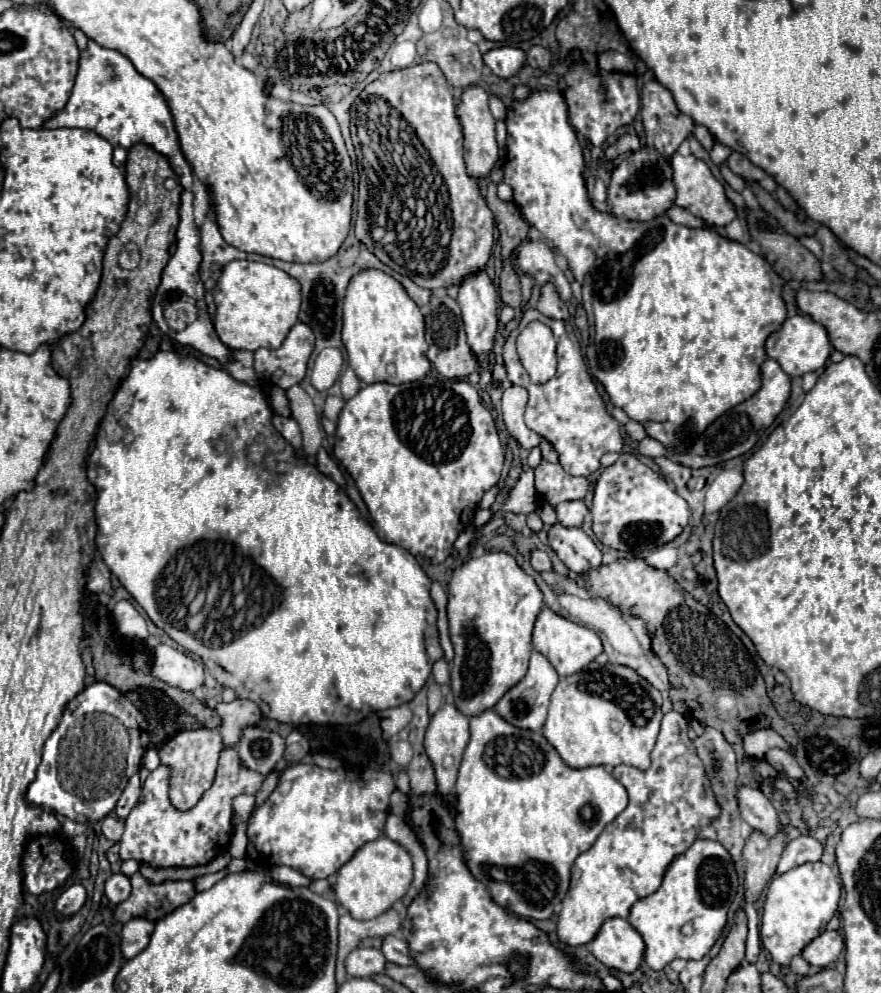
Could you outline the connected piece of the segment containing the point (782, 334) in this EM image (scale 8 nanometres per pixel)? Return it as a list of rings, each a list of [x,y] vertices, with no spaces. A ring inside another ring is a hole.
[[[794,315],[788,317],[782,327],[778,331],[774,331],[766,343],[766,353],[770,359],[776,359],[780,363],[780,367],[790,375],[790,377],[802,377],[808,371],[818,371],[826,365],[828,357],[830,357],[830,341],[828,335],[824,331],[824,327],[820,327],[820,323],[812,321],[806,315]]]

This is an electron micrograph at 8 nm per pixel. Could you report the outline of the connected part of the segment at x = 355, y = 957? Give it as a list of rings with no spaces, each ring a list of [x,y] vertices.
[[[358,947],[346,959],[346,973],[354,977],[370,977],[386,969],[386,959],[382,951],[374,947]]]

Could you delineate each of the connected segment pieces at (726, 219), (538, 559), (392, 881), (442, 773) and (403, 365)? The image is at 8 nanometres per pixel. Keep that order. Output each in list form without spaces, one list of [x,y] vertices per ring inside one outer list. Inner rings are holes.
[[[674,153],[672,159],[670,159],[670,165],[672,165],[672,171],[674,171],[672,181],[674,181],[674,187],[676,187],[674,203],[678,207],[684,207],[694,217],[700,217],[710,227],[724,227],[736,217],[734,207],[726,199],[722,183],[716,181],[716,177],[712,175],[712,171],[708,169],[708,165],[702,159],[694,157],[694,155],[682,157],[680,153]]]
[[[540,549],[530,551],[530,565],[536,571],[552,571],[552,563],[550,563],[548,553],[546,551],[540,551]]]
[[[382,835],[380,839],[362,845],[354,853],[354,857],[340,867],[336,881],[332,885],[332,893],[336,901],[354,919],[372,919],[372,915],[380,915],[380,911],[386,911],[396,899],[400,899],[408,891],[412,877],[414,871],[410,855],[398,843]]]
[[[452,703],[444,705],[430,721],[426,737],[424,737],[424,747],[426,753],[432,761],[434,775],[436,775],[436,787],[442,795],[448,795],[454,789],[456,783],[456,767],[460,767],[460,755],[464,753],[464,747],[468,745],[470,731],[468,731],[468,717],[462,715]]]
[[[366,269],[352,277],[344,297],[342,341],[348,351],[348,365],[366,385],[372,383],[412,383],[430,371],[424,341],[424,317],[416,303],[408,299],[404,287],[378,269]]]

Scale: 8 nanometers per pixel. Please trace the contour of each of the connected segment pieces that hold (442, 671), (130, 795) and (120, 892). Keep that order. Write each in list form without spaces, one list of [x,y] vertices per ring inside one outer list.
[[[438,659],[438,661],[434,663],[434,671],[432,671],[434,681],[440,683],[440,685],[446,685],[446,683],[448,683],[448,675],[450,675],[448,671],[450,671],[448,661],[446,661],[446,659]]]
[[[134,775],[128,781],[128,785],[126,785],[126,789],[118,801],[118,807],[116,807],[118,819],[126,819],[130,815],[130,811],[134,809],[134,805],[138,803],[138,799],[140,799],[140,779],[138,779],[138,775]]]
[[[114,873],[106,881],[106,897],[110,903],[122,903],[130,895],[130,879],[124,873]]]

